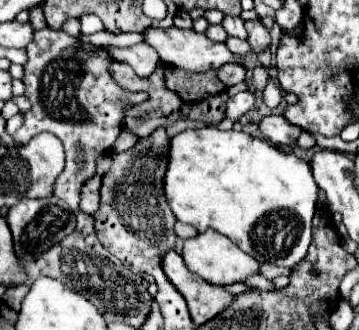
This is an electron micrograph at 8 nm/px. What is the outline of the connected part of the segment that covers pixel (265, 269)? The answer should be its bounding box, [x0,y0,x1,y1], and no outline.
[259,264,291,280]

